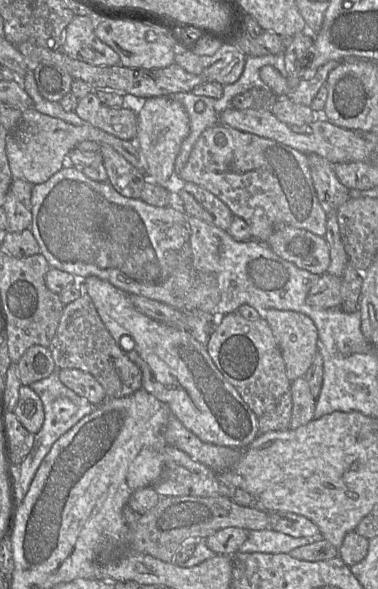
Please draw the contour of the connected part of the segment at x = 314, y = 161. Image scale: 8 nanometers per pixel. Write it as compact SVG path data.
M308 154L307 159L318 200L328 219L329 214L337 213L338 208L351 198L349 189L338 179L332 163L317 154Z

